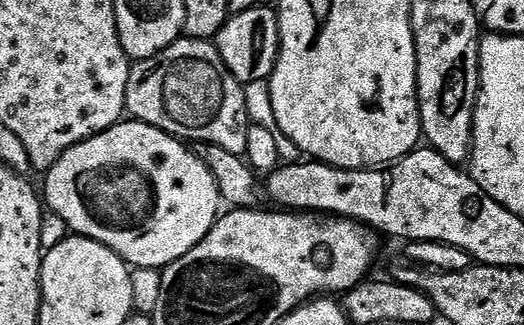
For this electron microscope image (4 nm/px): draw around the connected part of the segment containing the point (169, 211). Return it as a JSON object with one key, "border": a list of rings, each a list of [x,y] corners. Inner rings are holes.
{"border":[[[121,121],[115,127],[74,145],[58,157],[45,179],[48,180],[44,183],[44,191],[42,187],[42,199],[47,210],[51,214],[53,211],[72,230],[69,232],[106,245],[132,269],[169,267],[178,261],[178,257],[190,253],[190,249],[210,233],[222,211],[214,173],[206,169],[195,150],[162,129],[135,121]]]}

